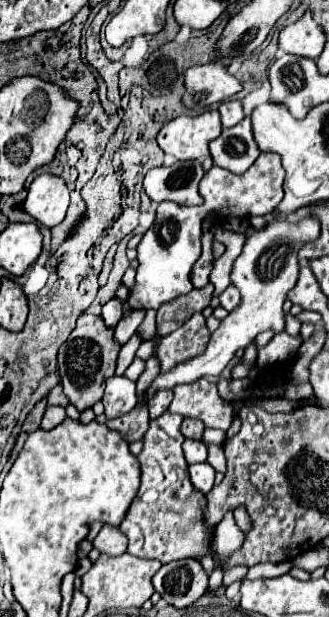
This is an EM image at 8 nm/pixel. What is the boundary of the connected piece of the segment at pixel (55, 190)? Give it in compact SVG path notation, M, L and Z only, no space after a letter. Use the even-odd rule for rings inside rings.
M38 175L30 187L24 201L24 209L42 225L56 227L62 223L68 209L68 187L58 175Z

